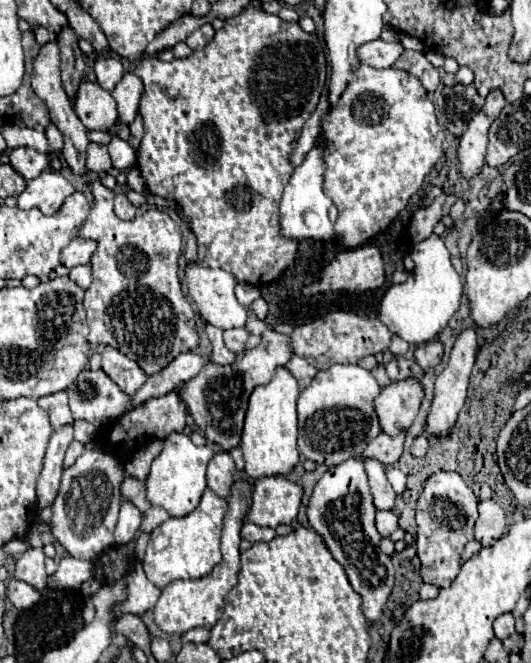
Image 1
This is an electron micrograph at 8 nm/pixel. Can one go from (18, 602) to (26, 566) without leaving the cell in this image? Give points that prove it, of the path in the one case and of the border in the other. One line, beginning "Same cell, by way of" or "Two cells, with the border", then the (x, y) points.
Two cells, with the border (13, 576), (17, 577), (19, 580), (24, 580), (25, 582), (28, 582), (37, 590), (42, 591)

